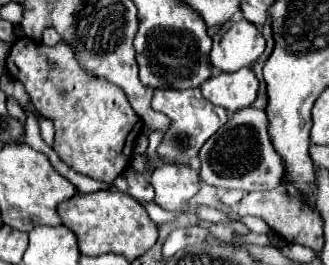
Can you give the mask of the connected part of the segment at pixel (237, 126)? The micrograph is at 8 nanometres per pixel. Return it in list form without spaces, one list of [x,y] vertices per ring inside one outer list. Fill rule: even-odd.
[[[250,106],[234,112],[228,118],[228,122],[212,138],[206,140],[206,144],[200,150],[202,180],[216,188],[242,190],[242,192],[276,188],[284,178],[284,164],[270,142],[266,124],[268,118],[264,110]]]

